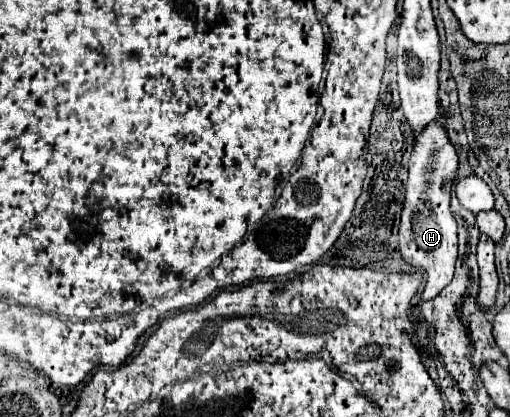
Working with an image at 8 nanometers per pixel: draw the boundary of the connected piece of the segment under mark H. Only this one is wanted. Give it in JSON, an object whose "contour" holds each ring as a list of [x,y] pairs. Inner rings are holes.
{"contour":[[[442,111],[432,121],[430,129],[422,129],[420,137],[414,137],[414,149],[408,165],[408,183],[406,183],[406,199],[402,209],[400,223],[400,253],[404,261],[422,269],[426,275],[426,285],[422,291],[422,301],[436,297],[454,275],[454,263],[458,257],[458,227],[450,213],[450,191],[452,183],[458,175],[458,153],[448,139],[442,121],[450,115]]]}

